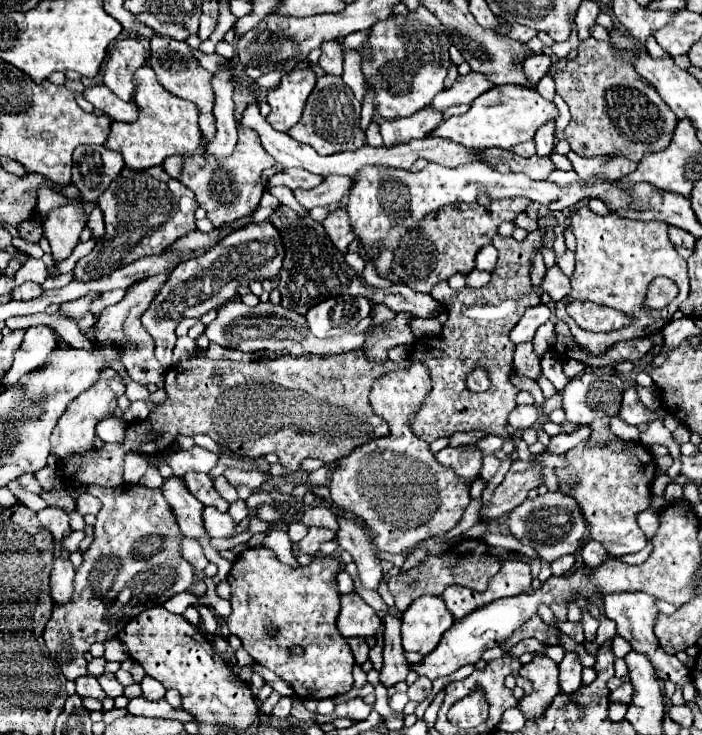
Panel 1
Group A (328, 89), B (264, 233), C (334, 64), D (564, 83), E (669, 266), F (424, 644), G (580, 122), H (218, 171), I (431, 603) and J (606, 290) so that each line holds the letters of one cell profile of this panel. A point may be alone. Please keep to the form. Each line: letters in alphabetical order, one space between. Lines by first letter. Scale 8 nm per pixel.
A
B
C
D G
E J
F I
H

